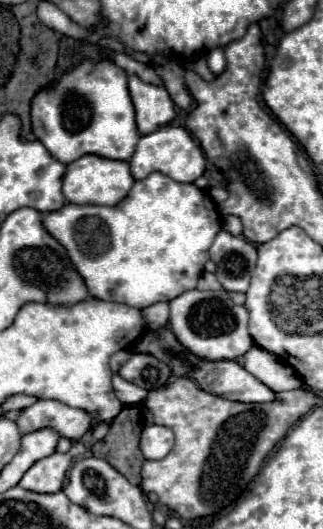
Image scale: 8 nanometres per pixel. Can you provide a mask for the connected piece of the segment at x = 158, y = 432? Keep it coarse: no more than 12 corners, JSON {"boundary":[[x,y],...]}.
{"boundary":[[146,425],[140,449],[146,459],[164,459],[174,447],[174,433]]}

